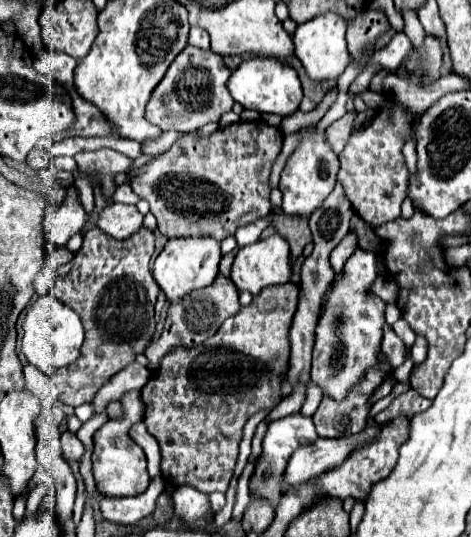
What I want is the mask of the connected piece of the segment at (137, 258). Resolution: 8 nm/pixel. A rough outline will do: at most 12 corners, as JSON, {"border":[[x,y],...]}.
{"border":[[93,227],[51,295],[81,317],[55,373],[77,407],[149,345],[155,237]]}

